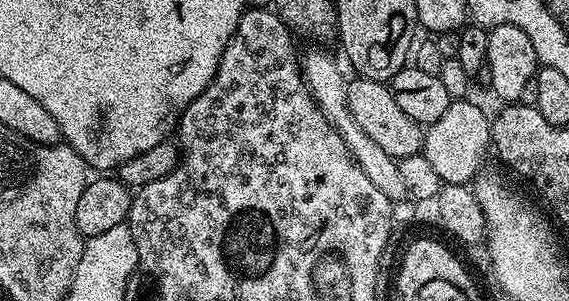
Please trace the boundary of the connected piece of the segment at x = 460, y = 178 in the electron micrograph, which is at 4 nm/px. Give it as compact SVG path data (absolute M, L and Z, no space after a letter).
M473 99L450 100L447 111L435 119L423 133L423 152L427 163L439 174L446 185L469 185L476 178L485 161L485 152L491 149L491 117L485 114Z

